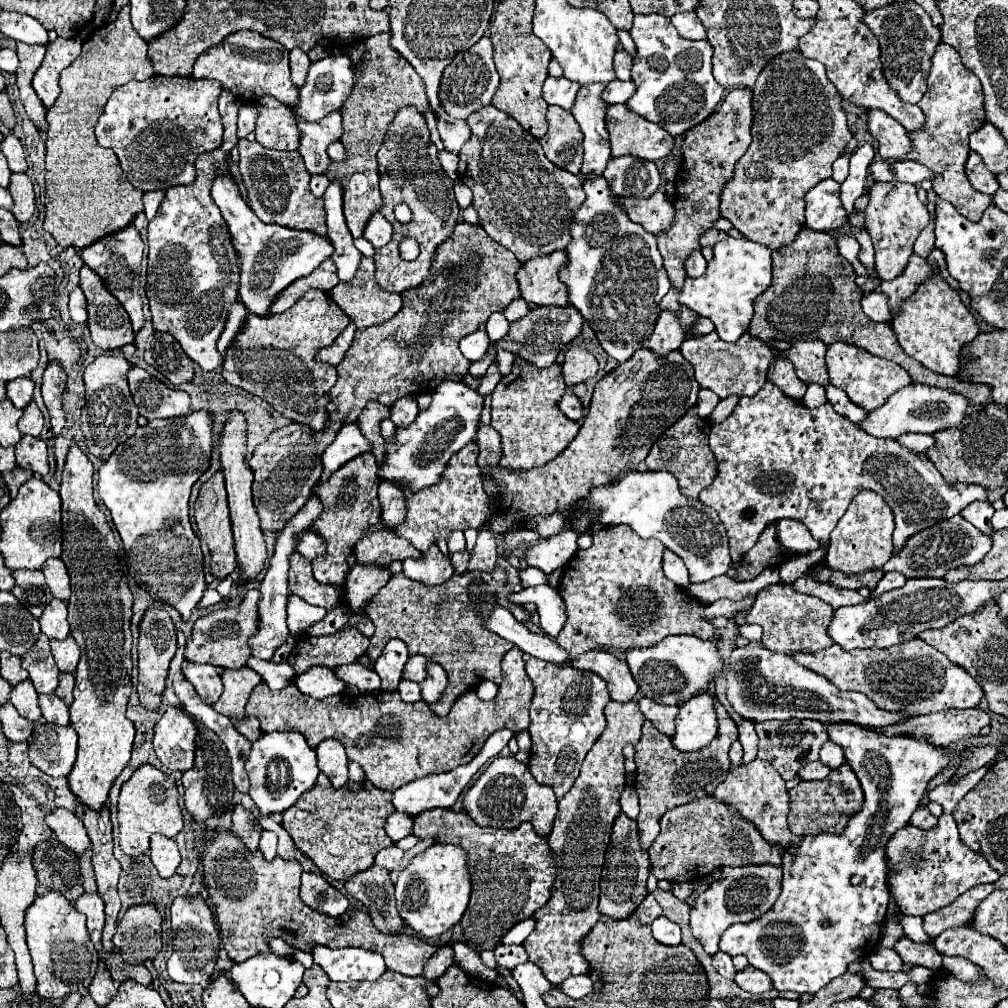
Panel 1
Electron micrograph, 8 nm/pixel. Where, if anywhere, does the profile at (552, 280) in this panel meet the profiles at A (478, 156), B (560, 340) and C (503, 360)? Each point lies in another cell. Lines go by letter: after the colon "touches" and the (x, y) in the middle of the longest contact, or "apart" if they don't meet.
A: touches (543, 255)
B: touches (550, 305)
C: apart

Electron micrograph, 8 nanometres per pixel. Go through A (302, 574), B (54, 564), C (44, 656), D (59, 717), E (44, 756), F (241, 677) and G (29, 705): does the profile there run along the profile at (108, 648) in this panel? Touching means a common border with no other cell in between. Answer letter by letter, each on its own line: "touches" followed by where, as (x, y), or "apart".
A: apart
B: touches (68, 576)
C: apart
D: touches (68, 716)
E: touches (76, 747)
F: apart
G: apart

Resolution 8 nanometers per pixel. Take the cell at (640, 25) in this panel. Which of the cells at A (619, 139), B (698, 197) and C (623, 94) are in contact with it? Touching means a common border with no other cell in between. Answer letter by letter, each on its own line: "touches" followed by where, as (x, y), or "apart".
A: touches (649, 120)
B: touches (706, 117)
C: touches (633, 92)

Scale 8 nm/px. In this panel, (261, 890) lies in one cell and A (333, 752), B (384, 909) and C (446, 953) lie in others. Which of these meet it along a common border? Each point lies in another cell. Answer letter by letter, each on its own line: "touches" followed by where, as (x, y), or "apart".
A: apart
B: touches (378, 929)
C: touches (427, 960)

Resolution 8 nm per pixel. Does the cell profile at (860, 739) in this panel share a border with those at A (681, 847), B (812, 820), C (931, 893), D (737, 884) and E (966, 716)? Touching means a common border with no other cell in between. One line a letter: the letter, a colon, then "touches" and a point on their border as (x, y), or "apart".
A: touches (782, 857)
B: touches (854, 813)
C: touches (889, 840)
D: touches (756, 917)
E: touches (914, 736)

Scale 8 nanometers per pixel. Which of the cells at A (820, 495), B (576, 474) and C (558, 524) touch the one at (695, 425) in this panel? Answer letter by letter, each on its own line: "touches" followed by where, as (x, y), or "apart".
A: touches (715, 459)
B: touches (667, 429)
C: touches (677, 481)

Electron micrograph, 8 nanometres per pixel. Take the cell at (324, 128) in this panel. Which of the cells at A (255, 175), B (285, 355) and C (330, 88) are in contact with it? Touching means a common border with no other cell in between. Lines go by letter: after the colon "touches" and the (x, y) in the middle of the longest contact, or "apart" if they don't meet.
A: touches (304, 162)
B: apart
C: touches (320, 119)

